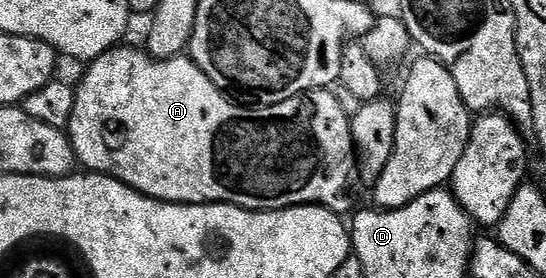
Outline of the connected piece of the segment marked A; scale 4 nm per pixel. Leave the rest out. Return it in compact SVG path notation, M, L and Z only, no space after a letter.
M118 46L112 48L110 52L104 52L99 58L95 58L86 68L85 77L81 80L81 85L78 83L75 88L75 110L71 110L71 122L67 129L69 141L73 144L73 149L77 155L78 165L82 169L88 170L90 173L99 176L109 176L112 180L123 182L129 188L134 188L135 191L141 192L145 196L150 196L156 200L166 200L169 204L234 204L240 208L246 208L252 212L274 212L280 208L294 208L300 204L319 204L322 208L330 208L332 212L345 214L349 208L349 175L354 175L355 172L355 149L353 146L353 131L349 125L351 116L345 108L332 96L332 91L324 88L313 88L310 92L300 92L295 98L287 98L278 104L267 104L264 106L250 106L245 102L238 102L236 99L230 98L221 89L215 86L215 82L211 82L211 78L207 78L207 74L203 74L201 67L194 62L188 55L182 54L179 56L170 56L168 58L158 58L149 55L148 51L137 48L125 48L126 46Z

